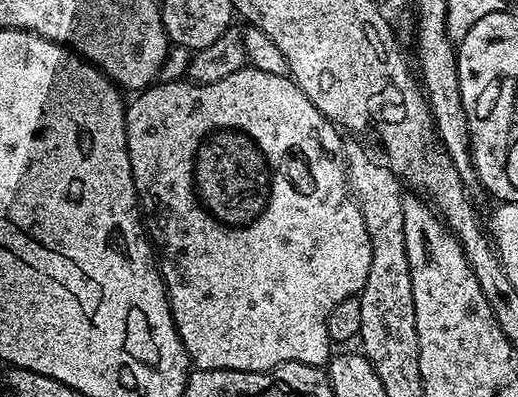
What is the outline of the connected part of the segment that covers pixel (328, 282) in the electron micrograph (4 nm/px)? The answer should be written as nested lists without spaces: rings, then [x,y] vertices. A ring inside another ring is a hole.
[[[250,64],[243,69],[233,72],[233,76],[225,76],[225,80],[217,80],[217,84],[207,84],[200,86],[190,80],[180,80],[173,82],[160,81],[150,88],[142,91],[135,103],[127,106],[127,147],[129,148],[129,164],[133,168],[133,180],[135,181],[135,191],[139,193],[141,210],[149,219],[149,230],[161,251],[162,266],[161,273],[163,281],[167,284],[167,297],[171,299],[171,315],[175,321],[175,327],[179,333],[179,338],[183,342],[183,347],[187,349],[187,357],[198,369],[201,370],[244,370],[245,372],[261,372],[262,370],[274,370],[277,366],[283,366],[287,362],[300,362],[306,366],[317,366],[320,368],[328,365],[333,354],[333,343],[331,337],[327,335],[327,321],[333,308],[341,304],[341,300],[347,297],[356,297],[362,291],[365,280],[369,276],[369,266],[371,264],[371,241],[367,235],[367,228],[359,205],[349,189],[347,180],[347,168],[343,156],[343,138],[337,129],[336,123],[328,120],[305,92],[288,75],[273,76],[273,72],[261,72],[254,70]]]

